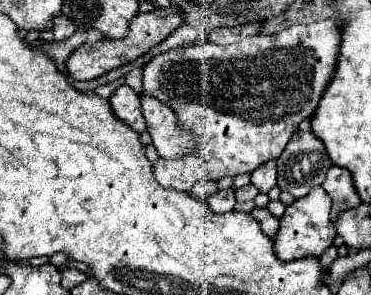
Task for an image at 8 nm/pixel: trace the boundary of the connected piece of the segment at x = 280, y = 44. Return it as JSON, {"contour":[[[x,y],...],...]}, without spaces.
{"contour":[[[323,19],[323,21],[317,21],[317,23],[309,23],[309,25],[293,25],[293,27],[281,31],[277,35],[253,35],[253,37],[241,39],[239,43],[233,43],[233,45],[213,45],[213,43],[187,45],[187,47],[179,47],[175,51],[167,51],[163,55],[153,57],[143,69],[141,93],[149,95],[149,97],[157,97],[165,105],[169,105],[175,111],[175,115],[179,119],[179,125],[185,127],[185,129],[191,129],[201,139],[201,149],[195,155],[189,155],[189,157],[183,157],[183,159],[159,159],[153,165],[153,173],[155,173],[157,181],[167,189],[191,191],[201,181],[207,181],[207,179],[219,181],[225,175],[237,177],[237,175],[243,175],[243,173],[253,173],[265,161],[277,159],[283,153],[283,149],[285,149],[287,141],[291,139],[291,135],[297,131],[299,123],[303,119],[309,119],[311,113],[315,113],[315,105],[319,105],[319,97],[323,97],[323,89],[327,89],[327,81],[331,79],[331,73],[335,71],[335,57],[339,57],[339,21],[335,21],[335,19]]]}

